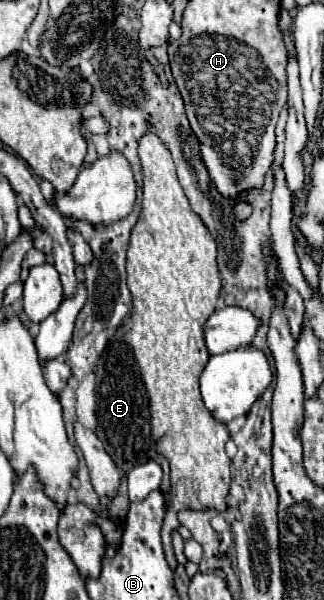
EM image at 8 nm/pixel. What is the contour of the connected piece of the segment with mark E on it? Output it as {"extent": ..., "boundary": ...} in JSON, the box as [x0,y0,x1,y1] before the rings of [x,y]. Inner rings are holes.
{"extent":[96,133,230,571],"boundary":[[[146,133],[138,139],[138,157],[142,163],[142,211],[132,227],[126,253],[128,289],[132,295],[130,331],[126,333],[124,343],[112,345],[112,349],[108,349],[108,353],[104,353],[96,363],[96,435],[118,469],[128,471],[134,465],[152,459],[156,453],[162,453],[168,459],[172,501],[162,526],[162,543],[166,561],[174,571],[178,563],[171,533],[180,527],[177,524],[178,509],[214,507],[224,511],[226,495],[230,491],[230,459],[224,451],[230,435],[226,425],[218,423],[210,411],[206,411],[198,387],[198,377],[210,357],[202,339],[202,327],[216,309],[222,283],[216,265],[214,237],[202,219],[194,215],[178,183],[170,151],[154,133]]]}

